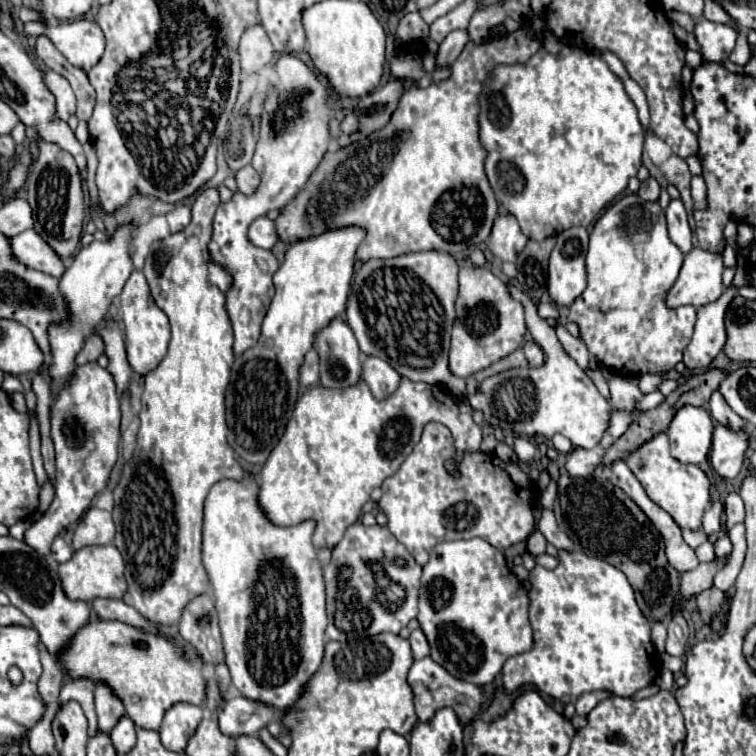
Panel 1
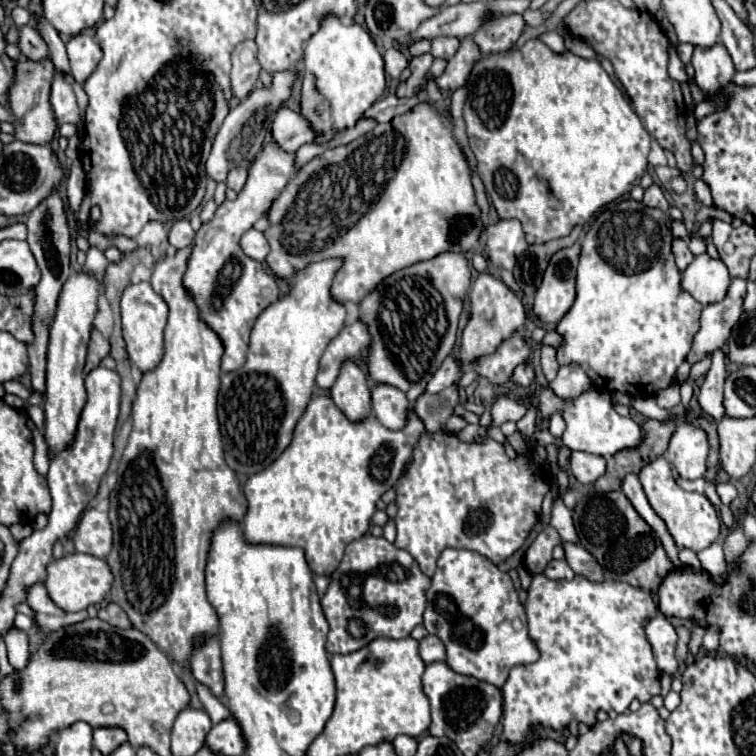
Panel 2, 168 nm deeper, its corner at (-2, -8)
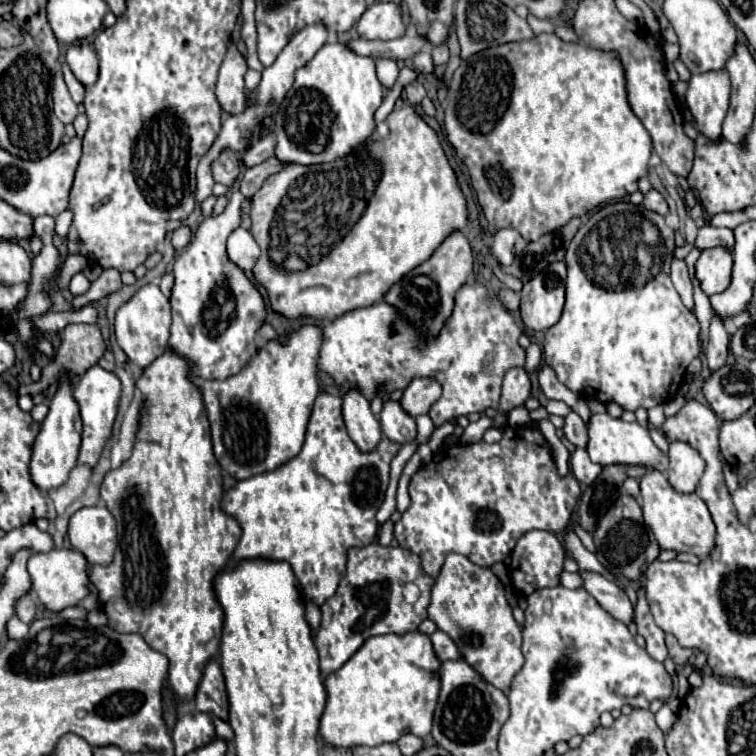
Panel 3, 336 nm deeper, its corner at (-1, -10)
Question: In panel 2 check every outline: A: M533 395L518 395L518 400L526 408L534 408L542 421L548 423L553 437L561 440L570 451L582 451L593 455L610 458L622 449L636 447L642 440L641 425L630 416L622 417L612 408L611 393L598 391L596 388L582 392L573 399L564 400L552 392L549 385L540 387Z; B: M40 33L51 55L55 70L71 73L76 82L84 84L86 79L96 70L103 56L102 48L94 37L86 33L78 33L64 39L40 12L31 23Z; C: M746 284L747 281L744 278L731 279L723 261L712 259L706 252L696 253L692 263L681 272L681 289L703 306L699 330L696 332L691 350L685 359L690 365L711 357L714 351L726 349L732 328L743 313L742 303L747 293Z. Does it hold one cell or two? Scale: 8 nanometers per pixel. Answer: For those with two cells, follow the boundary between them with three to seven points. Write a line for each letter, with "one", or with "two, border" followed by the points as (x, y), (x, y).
A: two, border (548, 422), (556, 412), (563, 419), (565, 426), (560, 437), (561, 439)
B: two, border (66, 39), (64, 46), (69, 72)
C: two, border (731, 279), (723, 297), (719, 301), (703, 307)

